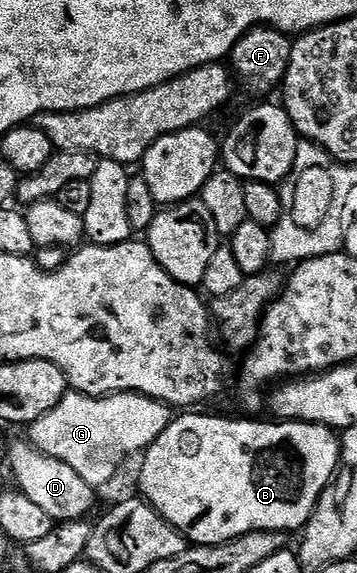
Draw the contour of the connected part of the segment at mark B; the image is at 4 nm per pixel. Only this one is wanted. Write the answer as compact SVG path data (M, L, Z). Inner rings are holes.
M178 414L171 419L170 425L146 449L142 460L142 473L138 476L138 484L142 487L141 499L144 499L163 516L176 530L180 530L191 545L223 544L237 536L249 532L268 530L293 534L311 523L311 516L322 491L329 487L340 468L340 440L335 429L326 428L323 424L303 424L301 422L273 422L274 424L257 424L254 420L225 420L222 416L190 416L194 414Z

